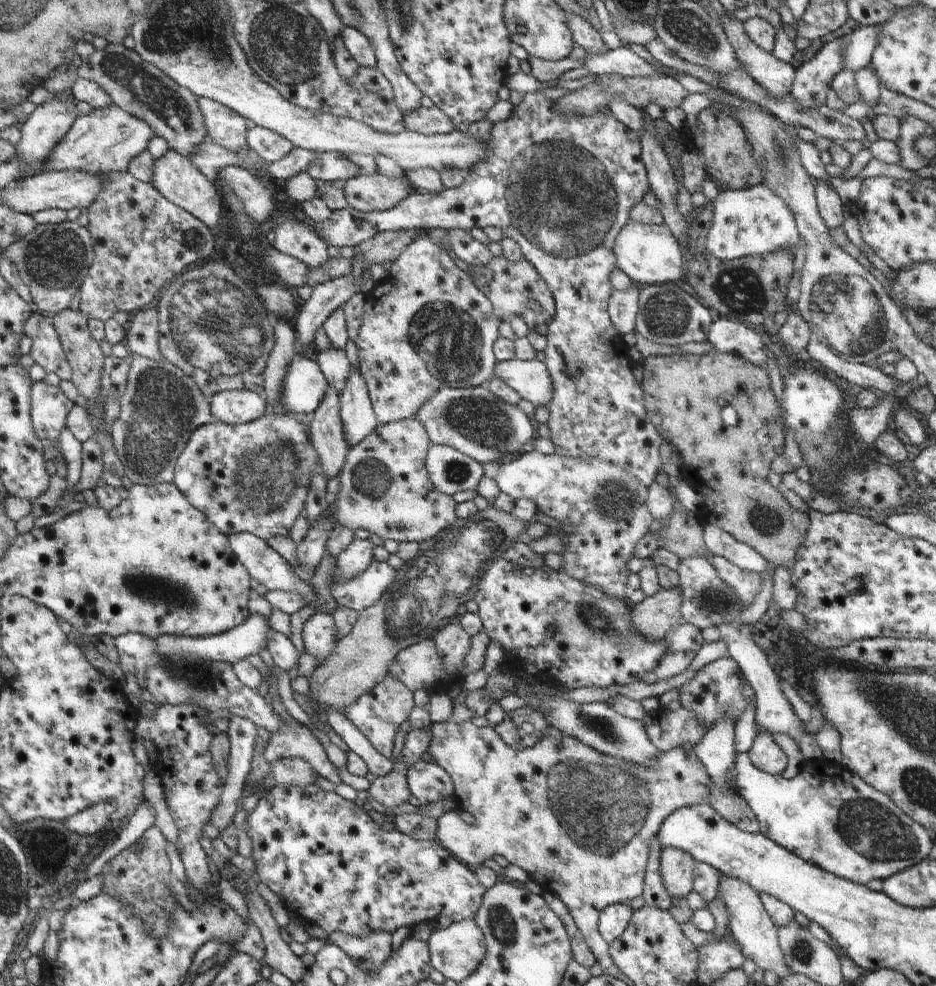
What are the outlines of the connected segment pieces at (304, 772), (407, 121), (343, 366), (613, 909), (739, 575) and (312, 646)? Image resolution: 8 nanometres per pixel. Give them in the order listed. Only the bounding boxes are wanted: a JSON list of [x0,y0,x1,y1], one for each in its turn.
[[270,758,318,787],[403,107,455,135],[316,344,351,394],[599,902,633,943],[706,555,761,610],[302,613,338,666]]

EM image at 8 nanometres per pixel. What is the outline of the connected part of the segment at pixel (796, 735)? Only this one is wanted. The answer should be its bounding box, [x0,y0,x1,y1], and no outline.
[716,623,822,761]

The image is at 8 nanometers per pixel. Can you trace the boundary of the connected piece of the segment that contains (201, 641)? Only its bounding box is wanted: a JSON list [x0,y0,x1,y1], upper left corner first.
[154,613,273,665]

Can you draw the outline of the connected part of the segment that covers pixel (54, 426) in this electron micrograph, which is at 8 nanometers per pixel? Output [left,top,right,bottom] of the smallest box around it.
[31,381,74,462]

